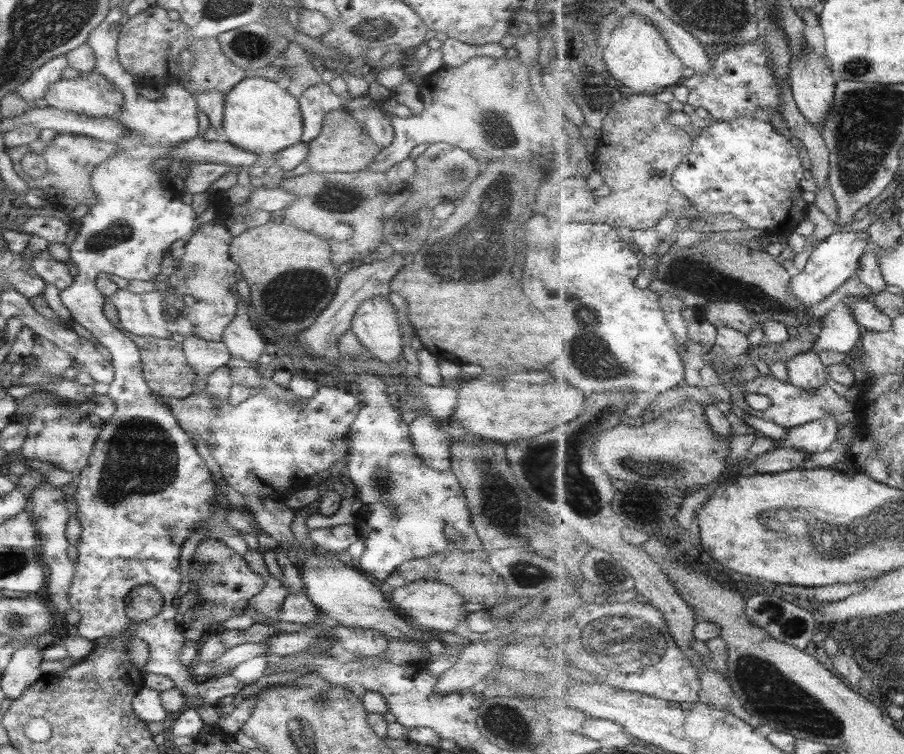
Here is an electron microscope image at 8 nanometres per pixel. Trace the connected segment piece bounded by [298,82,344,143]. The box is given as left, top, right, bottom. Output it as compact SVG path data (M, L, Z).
M316 83L307 87L298 98L298 109L303 128L300 140L309 142L320 131L325 112L340 110L344 101L329 89L327 83Z

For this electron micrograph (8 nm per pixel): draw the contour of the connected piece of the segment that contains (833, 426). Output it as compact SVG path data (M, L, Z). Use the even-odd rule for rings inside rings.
M828 416L789 430L787 440L795 446L795 449L801 449L809 454L825 452L835 442L839 426L840 423L834 416Z

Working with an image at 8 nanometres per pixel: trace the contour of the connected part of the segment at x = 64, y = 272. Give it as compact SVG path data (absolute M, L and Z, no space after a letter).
M25 247L22 254L32 256L29 266L41 280L44 280L45 284L51 284L58 291L63 291L73 283L73 276L69 273L67 266L54 260L47 251L32 253Z

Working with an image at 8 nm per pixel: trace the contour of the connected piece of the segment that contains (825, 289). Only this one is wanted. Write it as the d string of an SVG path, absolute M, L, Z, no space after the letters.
M865 231L841 232L829 236L815 246L806 267L793 274L789 283L789 292L795 302L801 306L815 306L827 300L833 292L837 292L849 278L858 275L861 258L868 254L869 236Z

